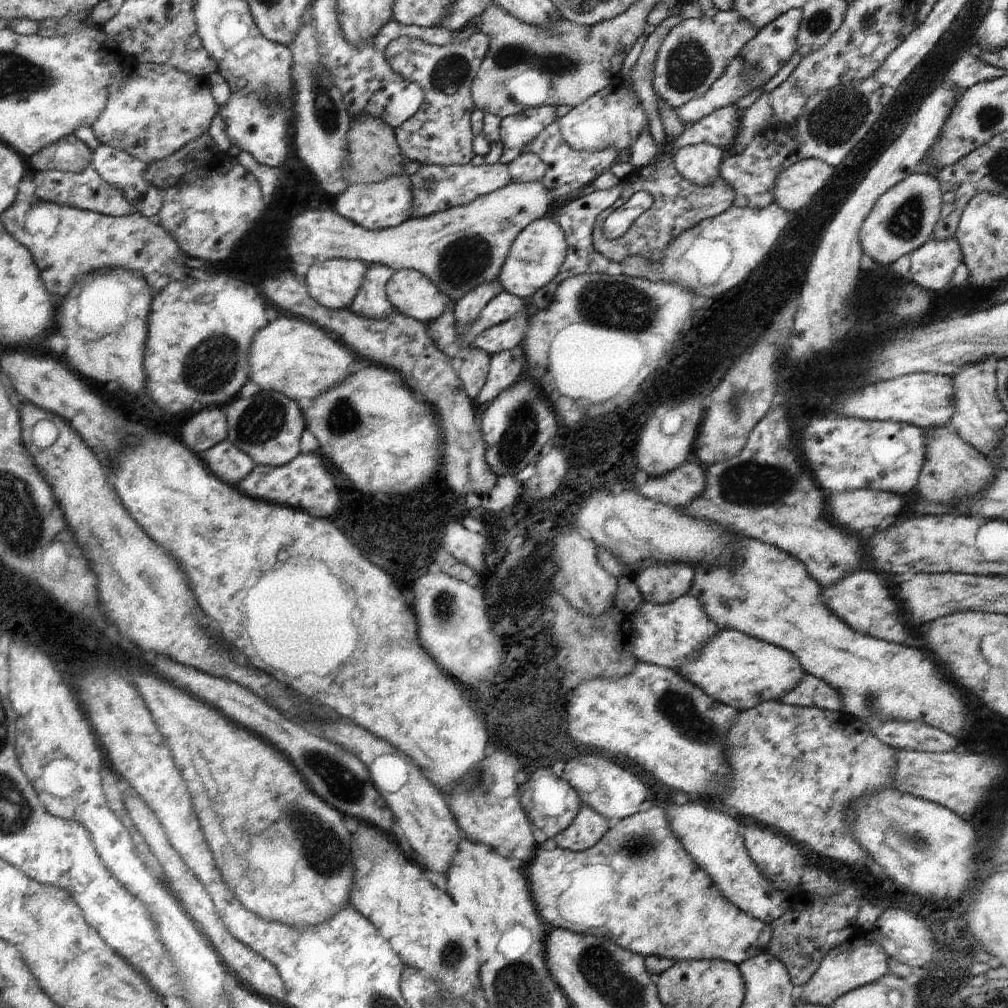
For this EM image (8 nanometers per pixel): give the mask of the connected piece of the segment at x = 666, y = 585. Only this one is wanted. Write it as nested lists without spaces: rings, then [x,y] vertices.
[[[652,562],[635,576],[638,592],[646,602],[668,604],[690,592],[694,569],[684,562]]]

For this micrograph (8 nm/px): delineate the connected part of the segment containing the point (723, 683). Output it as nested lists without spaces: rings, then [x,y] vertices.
[[[722,629],[714,634],[704,644],[703,652],[677,670],[710,698],[740,711],[756,708],[762,702],[780,702],[807,675],[798,658],[788,650],[734,629]]]

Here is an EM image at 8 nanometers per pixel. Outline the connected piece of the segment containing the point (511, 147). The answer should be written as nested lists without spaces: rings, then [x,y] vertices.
[[[542,105],[526,108],[524,112],[501,119],[500,138],[503,152],[499,163],[509,166],[514,158],[518,158],[528,142],[534,140],[546,126],[558,119],[557,107]]]

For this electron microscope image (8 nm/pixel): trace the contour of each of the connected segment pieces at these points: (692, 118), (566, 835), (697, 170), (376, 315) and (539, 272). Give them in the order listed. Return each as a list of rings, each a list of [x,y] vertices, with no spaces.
[[[801,8],[790,9],[761,28],[758,34],[742,47],[724,74],[715,80],[714,84],[702,96],[698,96],[698,98],[682,104],[680,108],[674,109],[676,116],[684,124],[694,124],[694,122],[702,120],[704,116],[710,116],[714,110],[735,105],[738,100],[748,96],[750,92],[763,88],[794,55],[797,46],[796,36],[802,15],[803,10]]]
[[[581,804],[572,824],[559,832],[553,840],[560,848],[583,851],[598,844],[609,828],[608,819],[588,805]]]
[[[708,143],[688,145],[671,152],[678,174],[696,186],[710,186],[714,180],[720,178],[720,165],[727,155],[727,150],[712,146]]]
[[[369,264],[362,286],[358,288],[349,309],[358,316],[368,316],[374,320],[382,320],[382,316],[396,314],[396,308],[386,298],[386,284],[392,274],[393,269],[383,268],[381,264]]]
[[[543,217],[534,220],[518,233],[501,266],[498,279],[503,290],[528,302],[536,291],[554,280],[560,272],[567,248],[566,237],[557,222],[554,222],[552,218]]]

